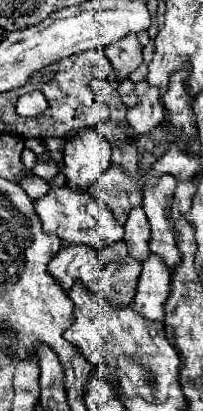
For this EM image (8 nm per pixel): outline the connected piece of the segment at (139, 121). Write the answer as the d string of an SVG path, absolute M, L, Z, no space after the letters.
M143 81L135 85L135 93L139 95L139 105L127 111L127 121L137 133L137 137L141 137L141 135L149 135L157 125L163 123L163 107L159 101L157 87L151 87Z

